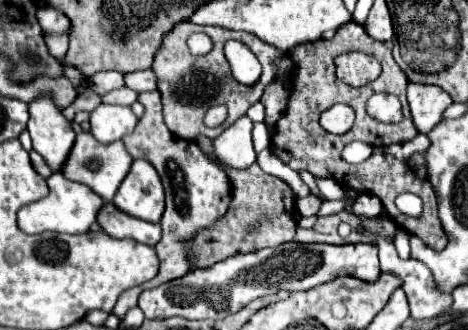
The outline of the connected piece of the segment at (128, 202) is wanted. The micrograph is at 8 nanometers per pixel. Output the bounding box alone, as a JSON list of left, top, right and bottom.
[113,160,165,222]

